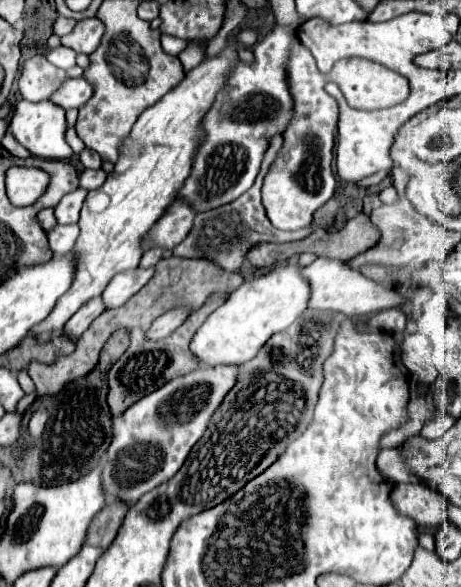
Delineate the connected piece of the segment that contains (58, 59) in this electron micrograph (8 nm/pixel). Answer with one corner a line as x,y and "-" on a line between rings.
56,47
56,49
52,49
48,55
48,61
52,63
52,65
56,65
56,67
60,67
60,69
70,69
70,67
74,67
76,65
76,53
74,51
70,51
70,49
66,49
66,47

